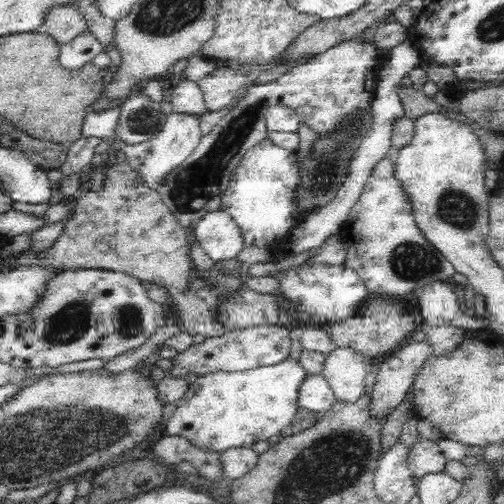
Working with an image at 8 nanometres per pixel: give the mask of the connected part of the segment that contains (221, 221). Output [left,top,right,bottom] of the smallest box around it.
[192,212,244,263]

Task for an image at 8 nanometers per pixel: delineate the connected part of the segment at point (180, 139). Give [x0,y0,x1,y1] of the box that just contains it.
[119,113,202,192]

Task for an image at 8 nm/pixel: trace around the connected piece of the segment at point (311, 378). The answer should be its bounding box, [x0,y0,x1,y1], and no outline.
[297,374,335,414]

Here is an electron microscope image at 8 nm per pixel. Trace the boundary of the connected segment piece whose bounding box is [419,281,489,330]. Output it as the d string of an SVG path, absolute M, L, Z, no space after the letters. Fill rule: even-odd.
M432 282L419 291L420 317L424 326L454 327L463 330L475 330L488 327L488 320L472 319L459 305L452 285L445 282Z

